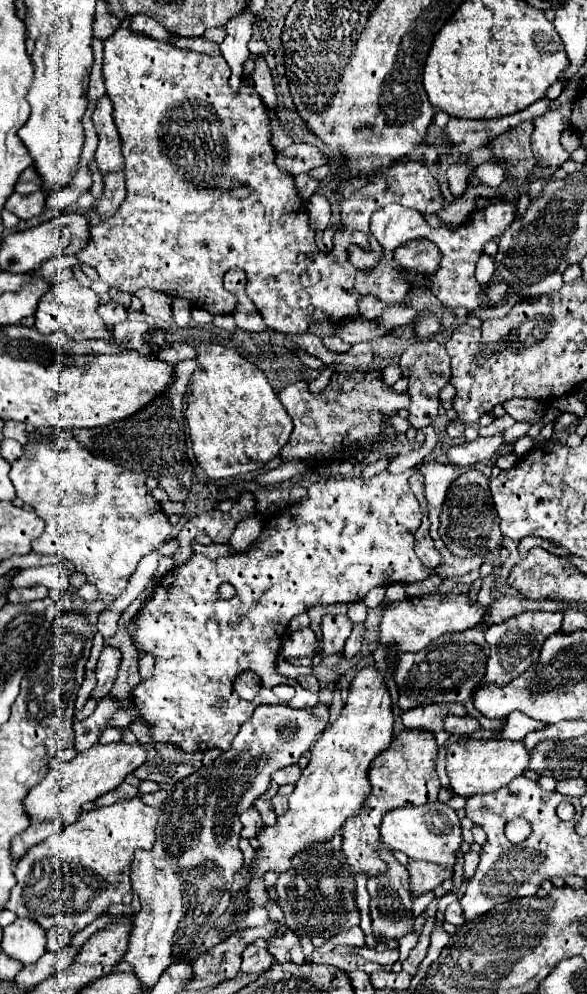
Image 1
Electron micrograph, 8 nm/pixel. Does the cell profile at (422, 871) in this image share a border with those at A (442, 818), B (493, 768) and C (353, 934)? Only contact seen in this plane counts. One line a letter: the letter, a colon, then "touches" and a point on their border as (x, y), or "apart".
A: touches (431, 864)
B: apart
C: apart

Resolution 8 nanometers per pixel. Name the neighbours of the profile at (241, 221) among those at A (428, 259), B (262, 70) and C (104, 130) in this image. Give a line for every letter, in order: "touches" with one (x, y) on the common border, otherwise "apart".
A: touches (416, 240)
B: touches (260, 96)
C: touches (117, 130)

